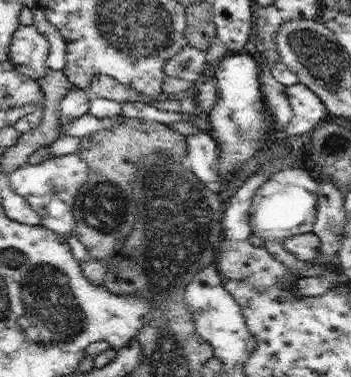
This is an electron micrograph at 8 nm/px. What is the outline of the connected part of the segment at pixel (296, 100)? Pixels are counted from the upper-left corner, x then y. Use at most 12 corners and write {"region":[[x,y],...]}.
{"region":[[299,82],[286,86],[293,111],[280,137],[299,136],[330,117],[323,101]]}

